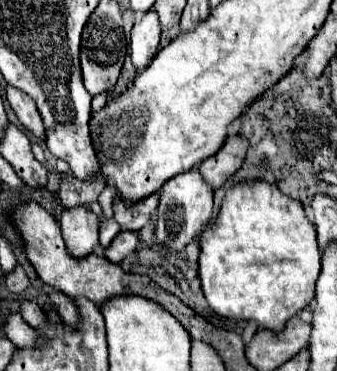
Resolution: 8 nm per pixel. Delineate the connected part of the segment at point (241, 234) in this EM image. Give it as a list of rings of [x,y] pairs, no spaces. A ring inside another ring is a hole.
[[[258,180],[252,186],[236,184],[226,192],[214,224],[200,236],[198,264],[204,296],[216,314],[232,320],[254,320],[260,328],[280,332],[288,316],[300,312],[308,300],[314,298],[314,284],[320,274],[320,252],[314,224],[308,222],[302,204],[284,196],[276,184],[268,184],[264,180]]]

